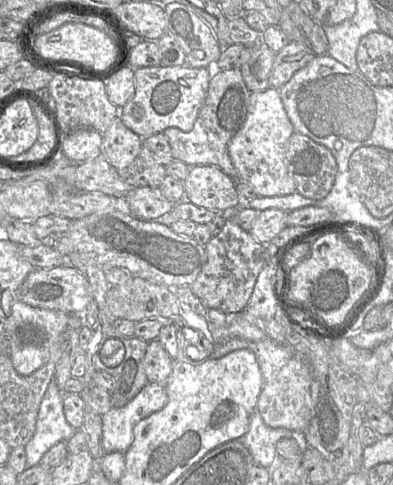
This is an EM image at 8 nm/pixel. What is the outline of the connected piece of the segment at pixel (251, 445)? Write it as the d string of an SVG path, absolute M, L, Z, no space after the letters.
M256 409L250 417L248 432L240 439L234 440L240 440L247 447L254 459L255 465L268 468L277 454L276 444L283 438L293 438L297 440L301 447L301 453L304 453L309 446L305 439L304 432L295 432L286 428L271 428L265 424L259 411Z

